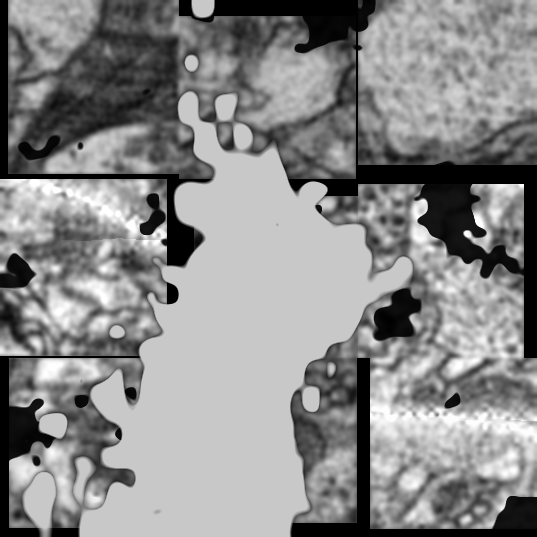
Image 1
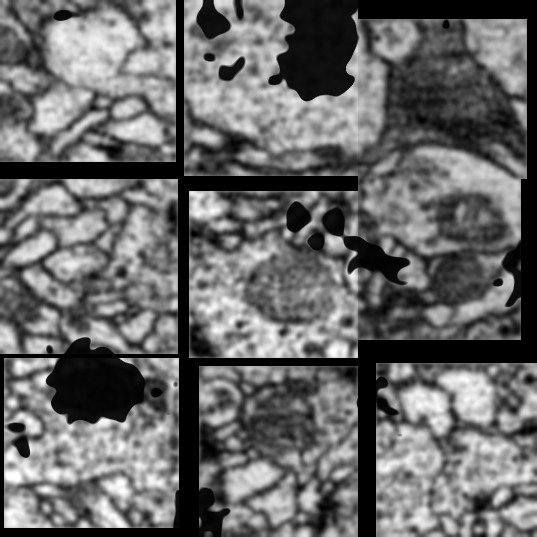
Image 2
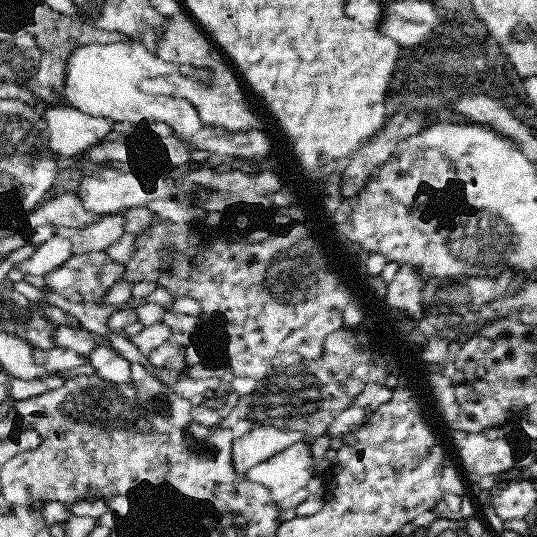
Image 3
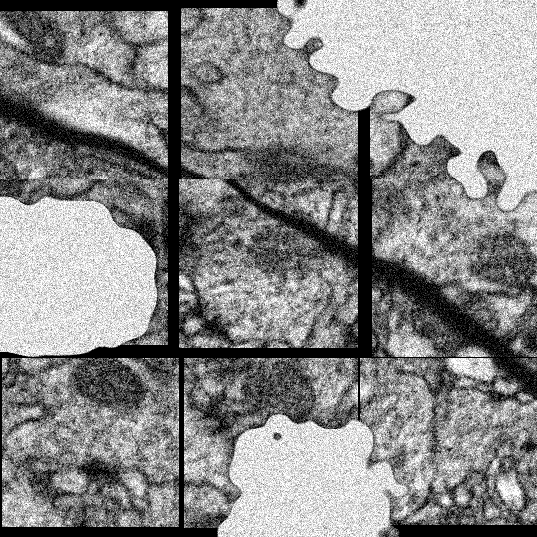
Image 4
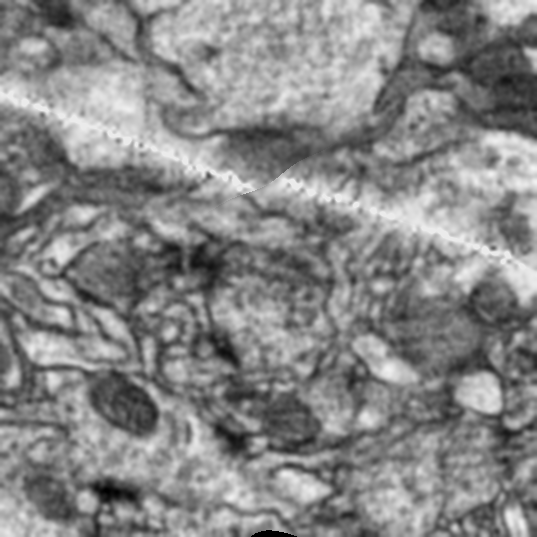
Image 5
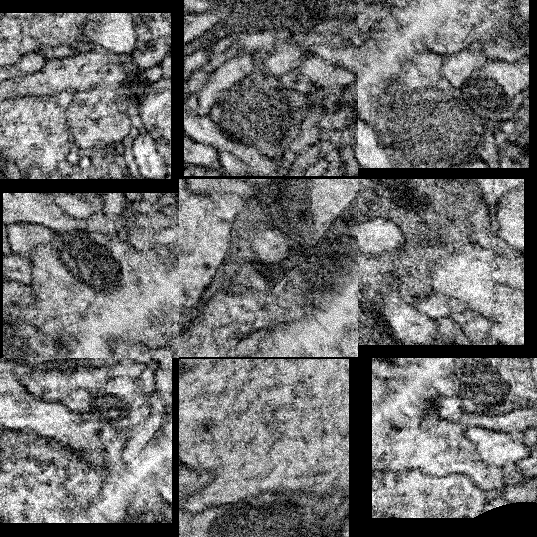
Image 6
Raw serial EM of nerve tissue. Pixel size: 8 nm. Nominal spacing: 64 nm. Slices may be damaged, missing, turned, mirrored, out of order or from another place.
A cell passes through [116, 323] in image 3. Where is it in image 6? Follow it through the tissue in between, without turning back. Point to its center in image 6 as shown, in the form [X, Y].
[309, 136]

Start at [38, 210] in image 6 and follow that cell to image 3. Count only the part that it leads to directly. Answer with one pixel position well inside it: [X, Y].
[18, 357]

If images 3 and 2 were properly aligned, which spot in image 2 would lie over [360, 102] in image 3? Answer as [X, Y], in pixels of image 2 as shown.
[365, 121]

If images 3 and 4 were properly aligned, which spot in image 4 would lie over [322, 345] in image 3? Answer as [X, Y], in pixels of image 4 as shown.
[309, 333]

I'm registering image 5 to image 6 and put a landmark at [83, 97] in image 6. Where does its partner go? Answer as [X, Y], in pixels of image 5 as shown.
[453, 460]

